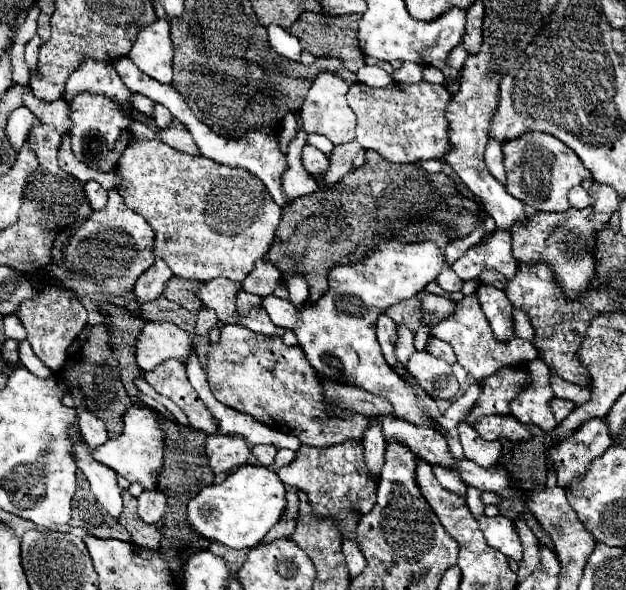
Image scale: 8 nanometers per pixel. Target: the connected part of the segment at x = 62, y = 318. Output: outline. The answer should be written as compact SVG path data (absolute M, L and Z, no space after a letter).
M40 285L40 297L34 301L24 301L20 305L18 317L24 321L28 341L36 357L40 357L40 361L44 361L44 365L48 365L52 373L62 369L62 365L66 363L66 349L72 345L72 341L78 337L88 321L86 309L78 301L78 297L72 291L62 291L54 285Z

